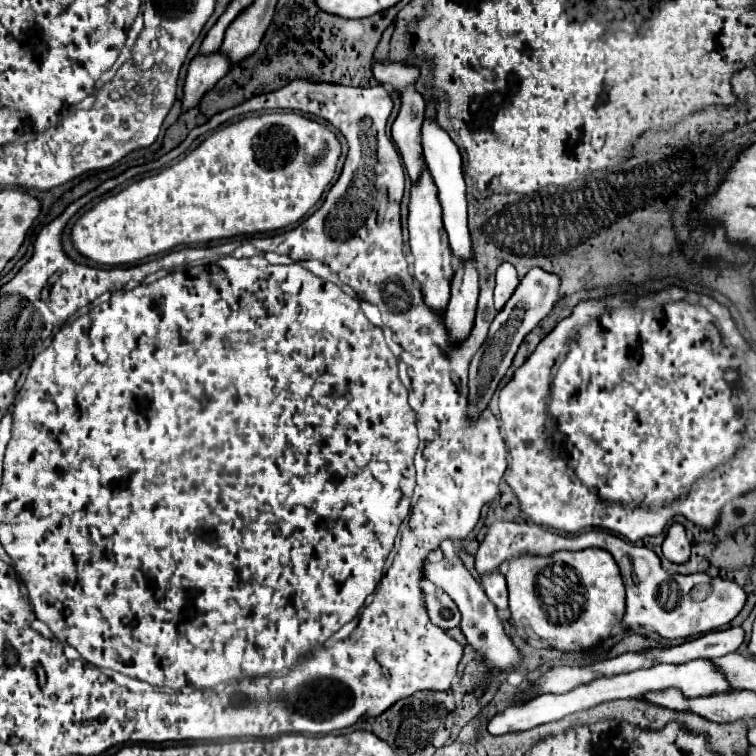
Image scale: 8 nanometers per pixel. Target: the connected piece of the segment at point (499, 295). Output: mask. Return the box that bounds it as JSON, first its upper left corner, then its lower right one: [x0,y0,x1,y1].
[494,264,520,312]

